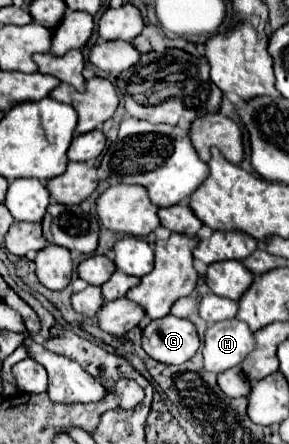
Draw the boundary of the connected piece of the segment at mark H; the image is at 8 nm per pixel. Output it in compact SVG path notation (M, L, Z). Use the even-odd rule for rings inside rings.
M232 318L210 324L204 334L204 370L224 372L238 366L254 350L254 336L248 324Z

